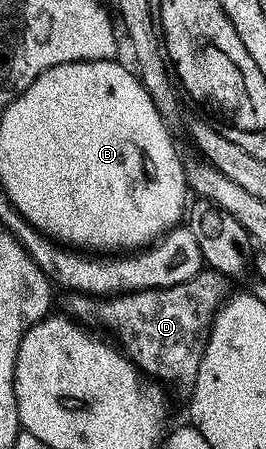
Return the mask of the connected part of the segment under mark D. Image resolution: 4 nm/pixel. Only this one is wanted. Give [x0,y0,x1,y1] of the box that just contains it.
[66,270,228,389]

